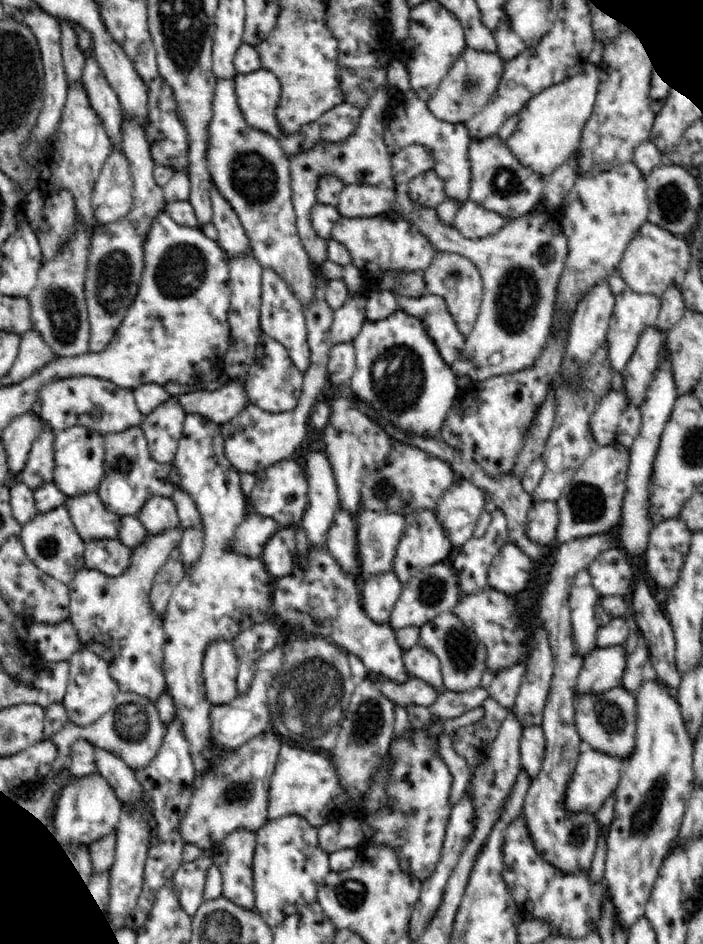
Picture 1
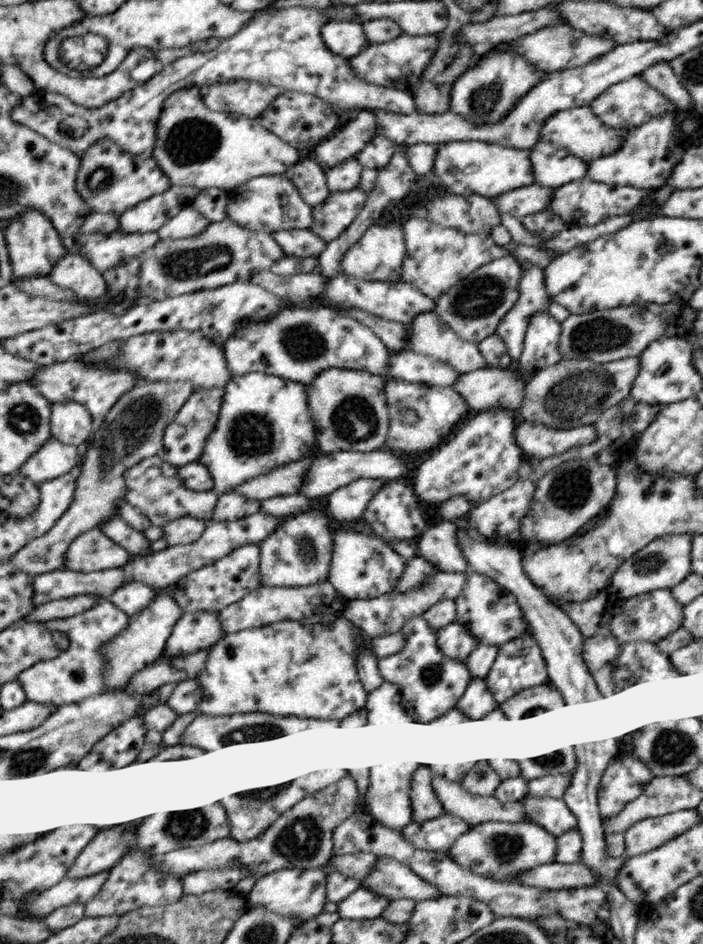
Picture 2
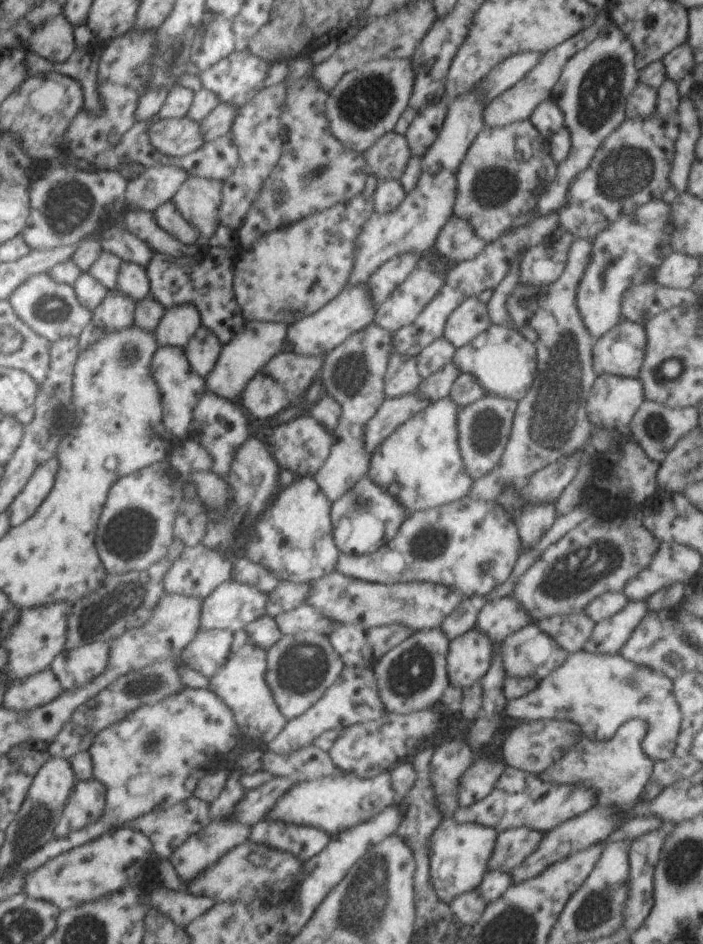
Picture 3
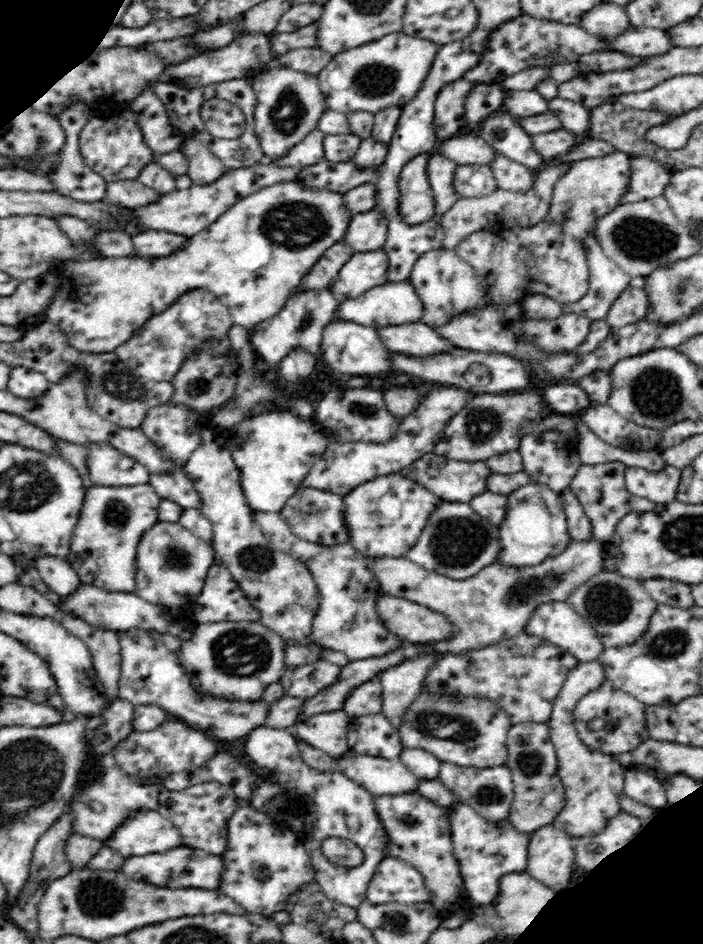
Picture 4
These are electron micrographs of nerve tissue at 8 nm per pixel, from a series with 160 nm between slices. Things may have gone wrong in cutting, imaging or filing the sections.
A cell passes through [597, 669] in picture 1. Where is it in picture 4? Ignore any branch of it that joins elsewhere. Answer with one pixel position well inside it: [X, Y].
[82, 692]

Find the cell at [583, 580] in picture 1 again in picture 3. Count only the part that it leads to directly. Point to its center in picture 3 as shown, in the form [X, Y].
[469, 658]

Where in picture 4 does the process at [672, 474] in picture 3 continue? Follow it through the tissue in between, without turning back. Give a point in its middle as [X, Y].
[609, 721]

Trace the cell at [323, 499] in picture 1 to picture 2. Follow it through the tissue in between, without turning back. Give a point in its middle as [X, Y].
[344, 505]

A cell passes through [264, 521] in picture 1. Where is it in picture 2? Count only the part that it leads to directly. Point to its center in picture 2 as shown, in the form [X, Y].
[561, 642]

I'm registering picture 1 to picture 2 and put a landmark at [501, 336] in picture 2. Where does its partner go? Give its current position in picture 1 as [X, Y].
[406, 660]

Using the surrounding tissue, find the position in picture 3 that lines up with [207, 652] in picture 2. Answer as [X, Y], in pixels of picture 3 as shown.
[395, 231]

